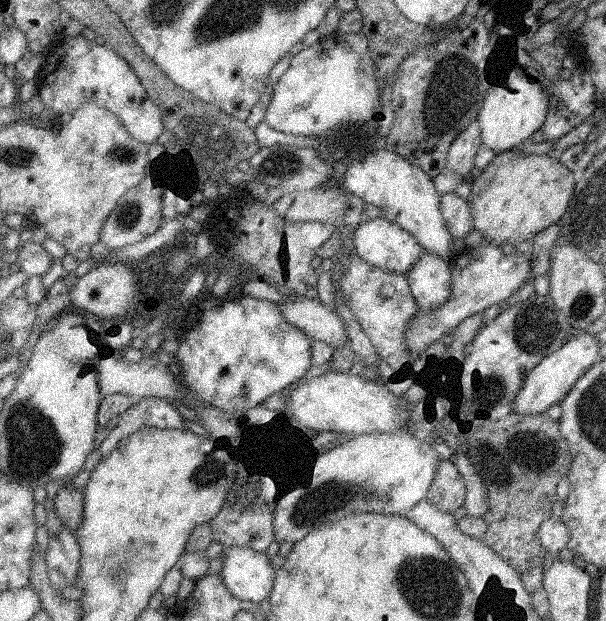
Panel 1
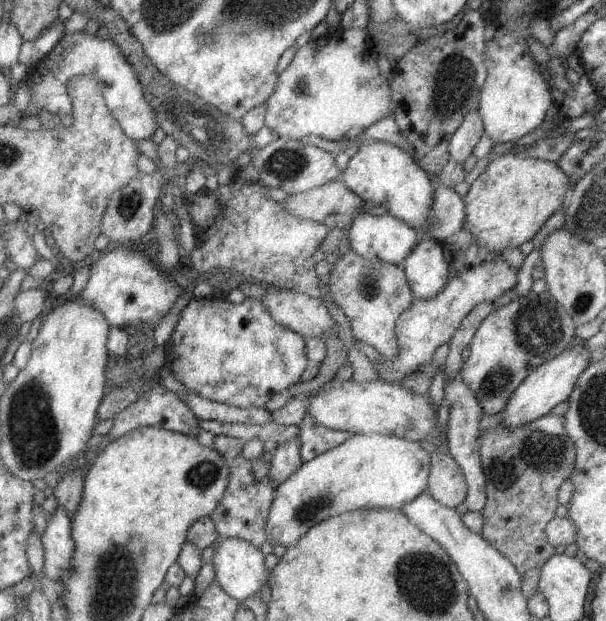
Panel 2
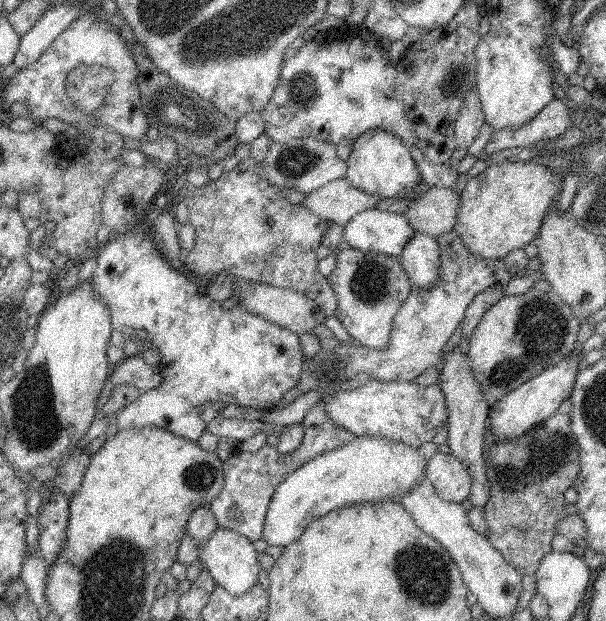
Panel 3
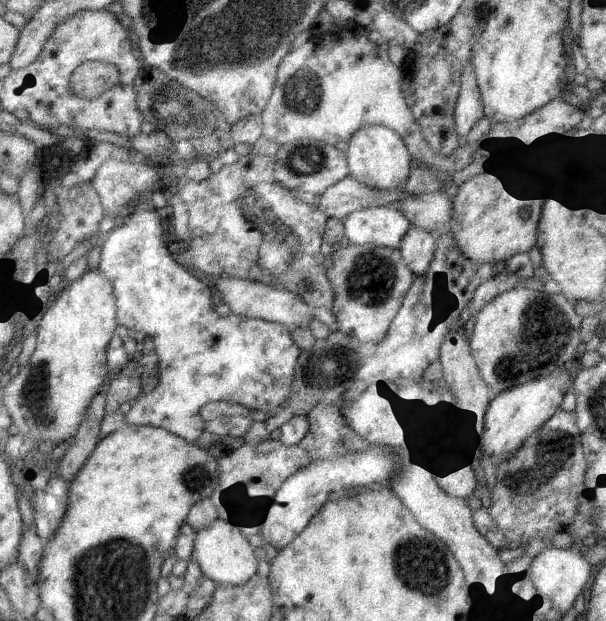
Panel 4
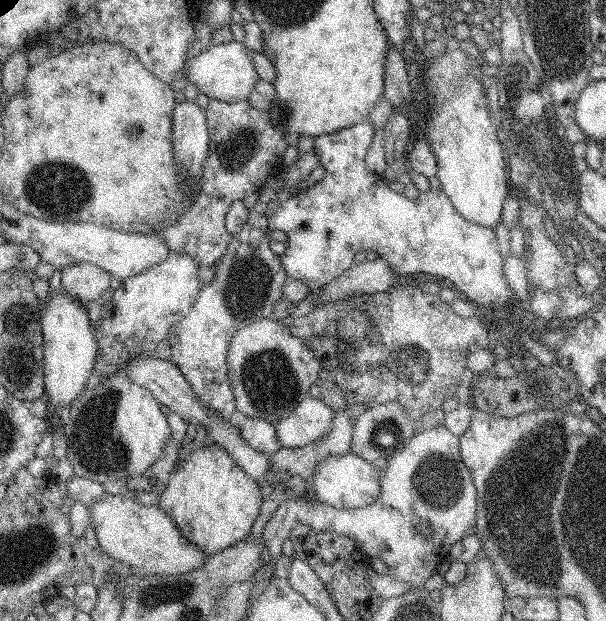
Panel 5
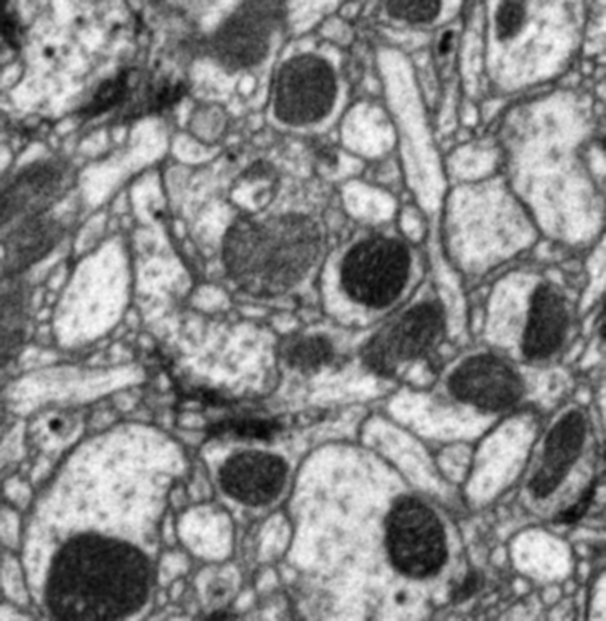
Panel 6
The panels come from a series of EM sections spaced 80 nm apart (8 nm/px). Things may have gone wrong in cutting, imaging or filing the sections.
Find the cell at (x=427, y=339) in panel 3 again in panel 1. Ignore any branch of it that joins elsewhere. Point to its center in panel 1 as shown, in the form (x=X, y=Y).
(x=482, y=276)

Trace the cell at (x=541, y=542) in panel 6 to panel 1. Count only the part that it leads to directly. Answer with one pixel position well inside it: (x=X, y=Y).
(x=567, y=586)

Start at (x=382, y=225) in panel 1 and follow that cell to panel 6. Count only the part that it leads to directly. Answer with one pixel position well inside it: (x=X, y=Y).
(x=368, y=205)

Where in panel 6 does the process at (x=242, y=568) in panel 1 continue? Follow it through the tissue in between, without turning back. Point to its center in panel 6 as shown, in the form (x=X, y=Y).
(x=206, y=532)

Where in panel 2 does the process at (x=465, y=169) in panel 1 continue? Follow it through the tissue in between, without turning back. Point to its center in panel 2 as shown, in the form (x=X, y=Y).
(x=466, y=136)

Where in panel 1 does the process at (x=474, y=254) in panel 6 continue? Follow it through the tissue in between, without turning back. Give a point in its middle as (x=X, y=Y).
(x=518, y=193)

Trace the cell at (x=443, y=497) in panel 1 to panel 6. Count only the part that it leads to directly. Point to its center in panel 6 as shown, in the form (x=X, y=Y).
(x=454, y=461)

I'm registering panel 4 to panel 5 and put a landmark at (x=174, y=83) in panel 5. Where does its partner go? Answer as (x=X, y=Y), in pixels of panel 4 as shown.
(x=263, y=569)

